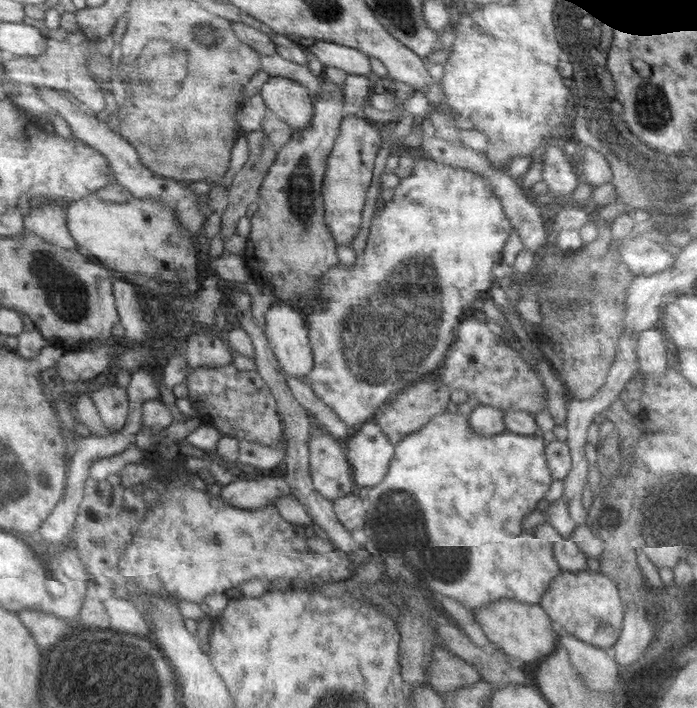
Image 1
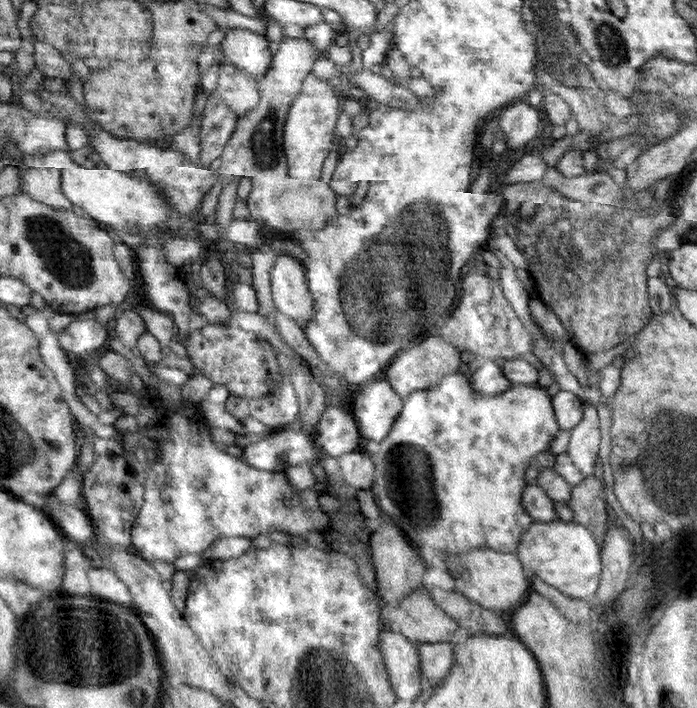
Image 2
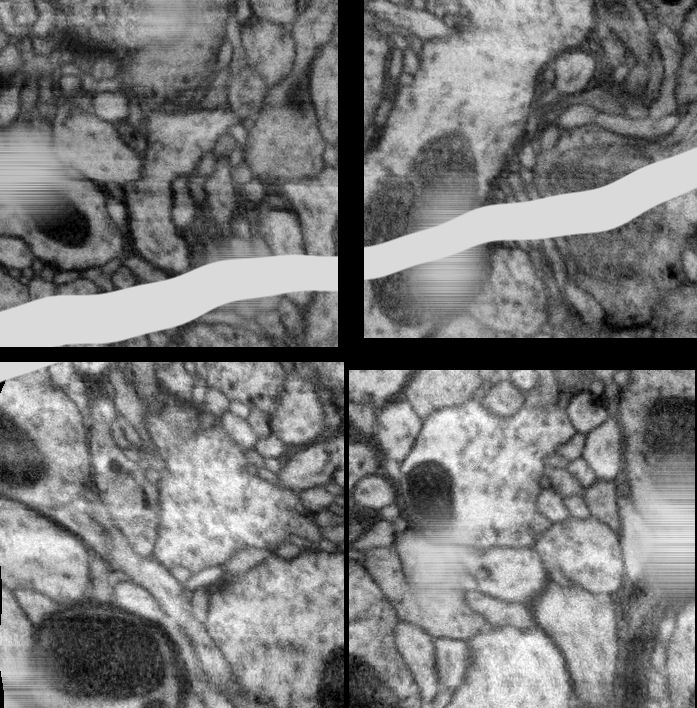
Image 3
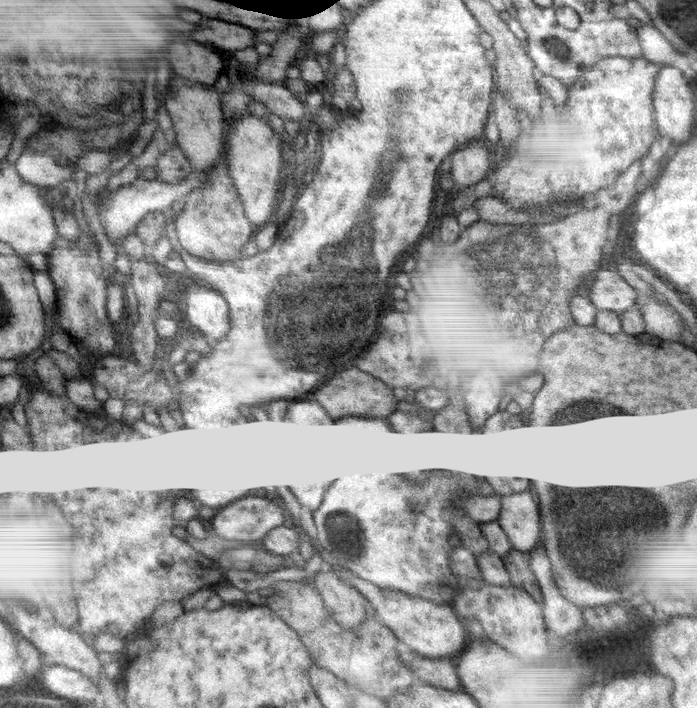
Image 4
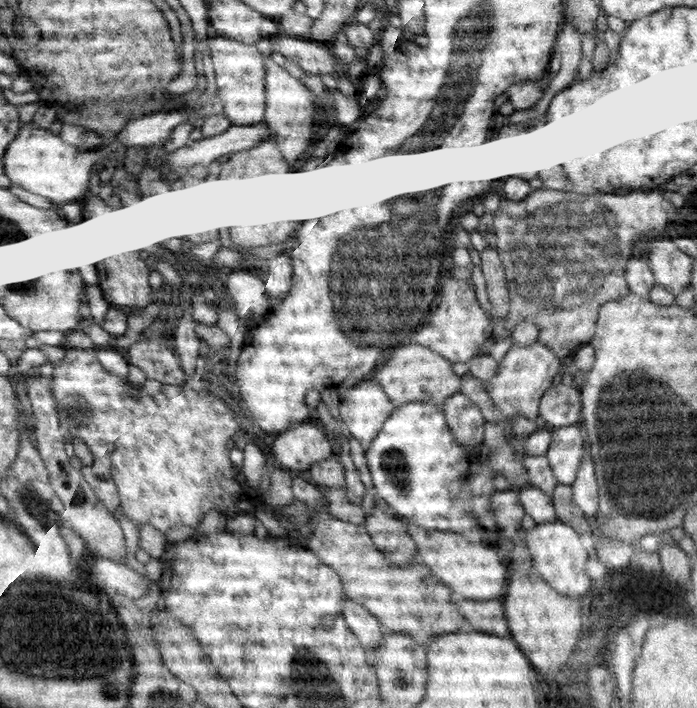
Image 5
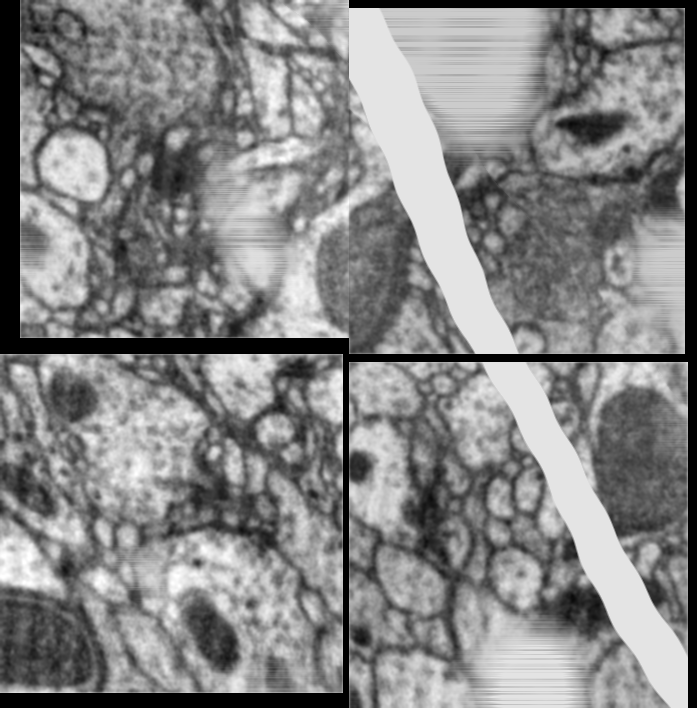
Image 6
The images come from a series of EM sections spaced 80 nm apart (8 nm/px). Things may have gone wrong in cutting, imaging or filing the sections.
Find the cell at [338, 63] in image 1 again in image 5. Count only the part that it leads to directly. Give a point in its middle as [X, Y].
[272, 1]

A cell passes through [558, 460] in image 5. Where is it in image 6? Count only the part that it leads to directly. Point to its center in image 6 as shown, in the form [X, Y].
[527, 485]

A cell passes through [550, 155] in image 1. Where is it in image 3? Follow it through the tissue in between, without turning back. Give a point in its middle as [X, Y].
[574, 70]

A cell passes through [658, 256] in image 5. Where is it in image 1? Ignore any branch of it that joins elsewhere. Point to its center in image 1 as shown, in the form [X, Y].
[689, 320]

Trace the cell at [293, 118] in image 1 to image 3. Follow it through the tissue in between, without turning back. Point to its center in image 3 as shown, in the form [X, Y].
[278, 1]

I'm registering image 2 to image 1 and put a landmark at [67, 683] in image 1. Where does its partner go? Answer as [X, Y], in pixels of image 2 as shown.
[51, 654]

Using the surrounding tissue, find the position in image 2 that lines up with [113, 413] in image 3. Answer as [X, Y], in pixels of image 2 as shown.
[93, 394]

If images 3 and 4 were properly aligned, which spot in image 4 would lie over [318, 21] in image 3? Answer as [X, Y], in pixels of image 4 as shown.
[244, 96]

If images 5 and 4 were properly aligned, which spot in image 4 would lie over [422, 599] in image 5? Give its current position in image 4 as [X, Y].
[373, 648]

